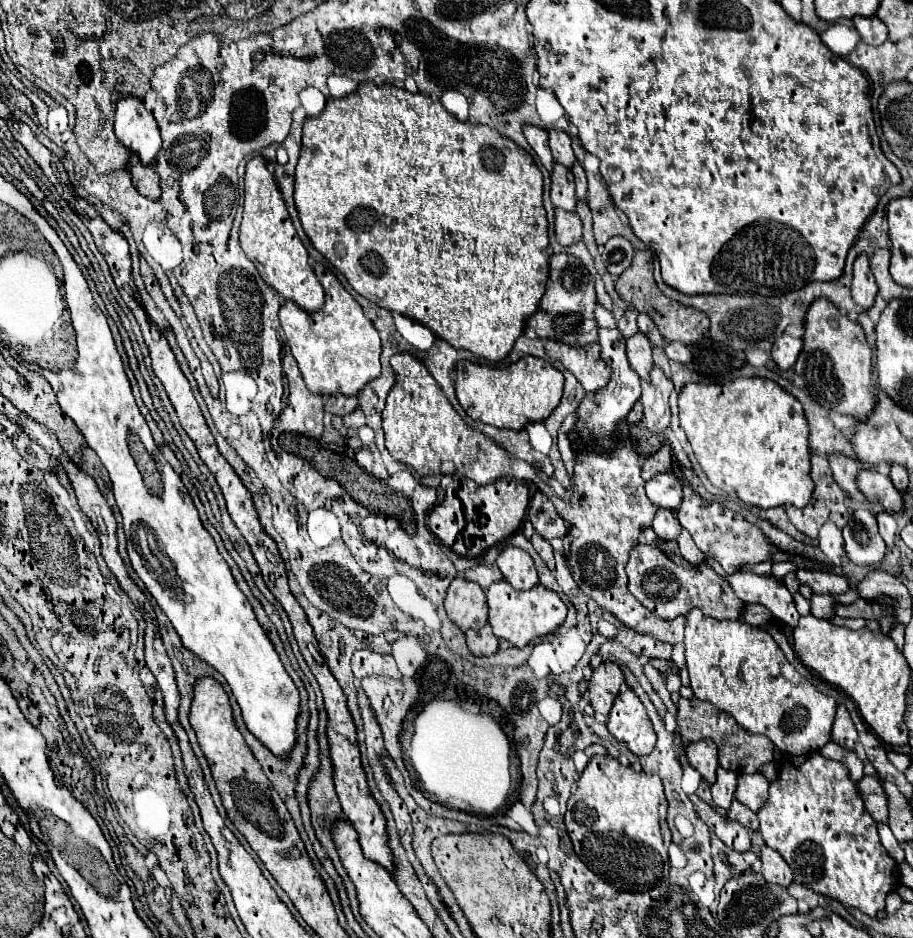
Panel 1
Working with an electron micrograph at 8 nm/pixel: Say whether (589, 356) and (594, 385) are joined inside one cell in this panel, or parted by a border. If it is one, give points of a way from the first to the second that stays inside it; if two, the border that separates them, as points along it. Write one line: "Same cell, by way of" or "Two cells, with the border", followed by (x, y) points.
Same cell, by way of (596, 371)

